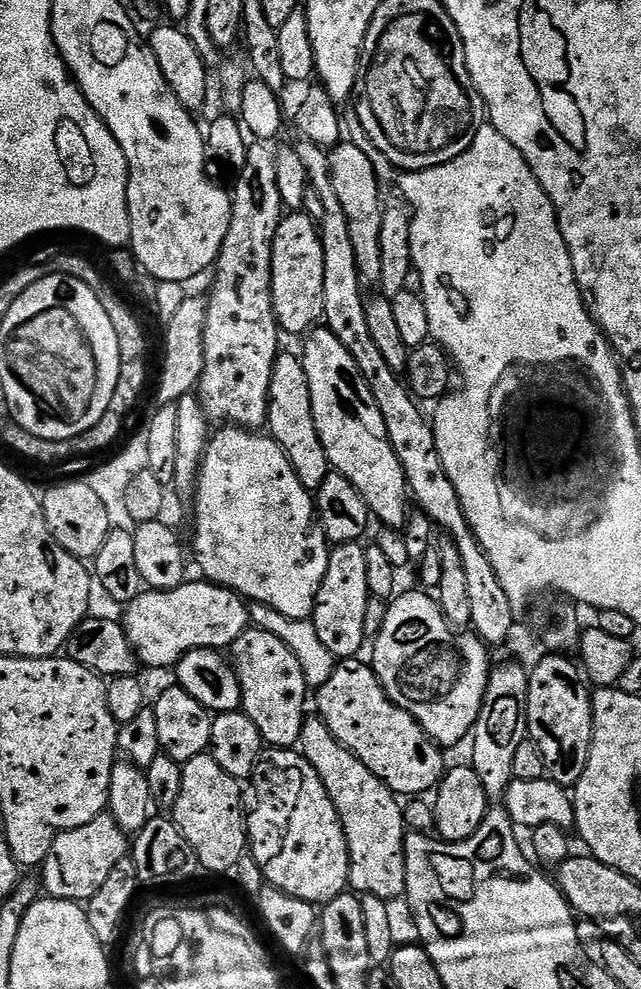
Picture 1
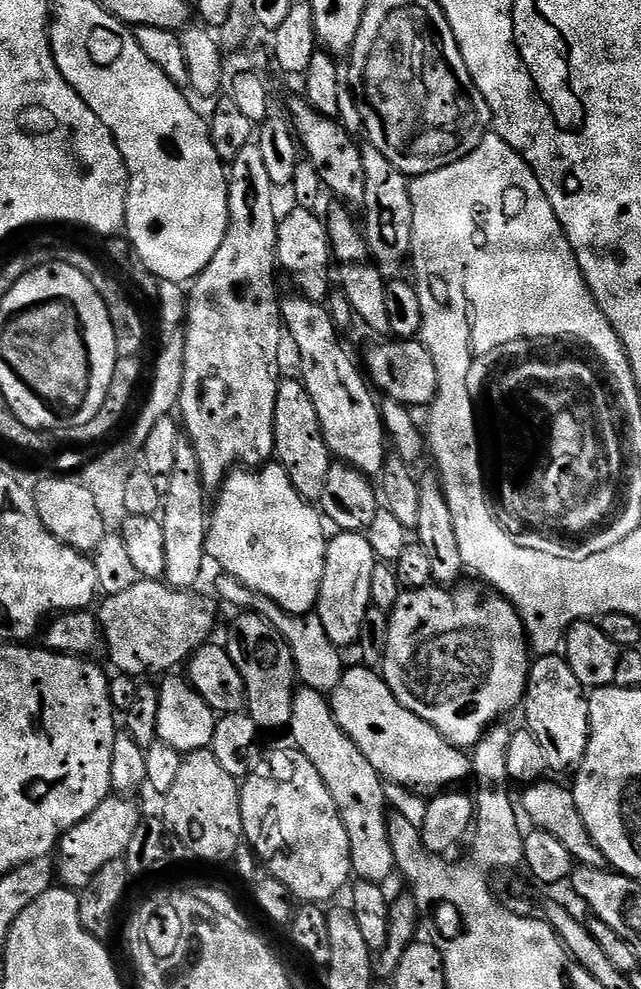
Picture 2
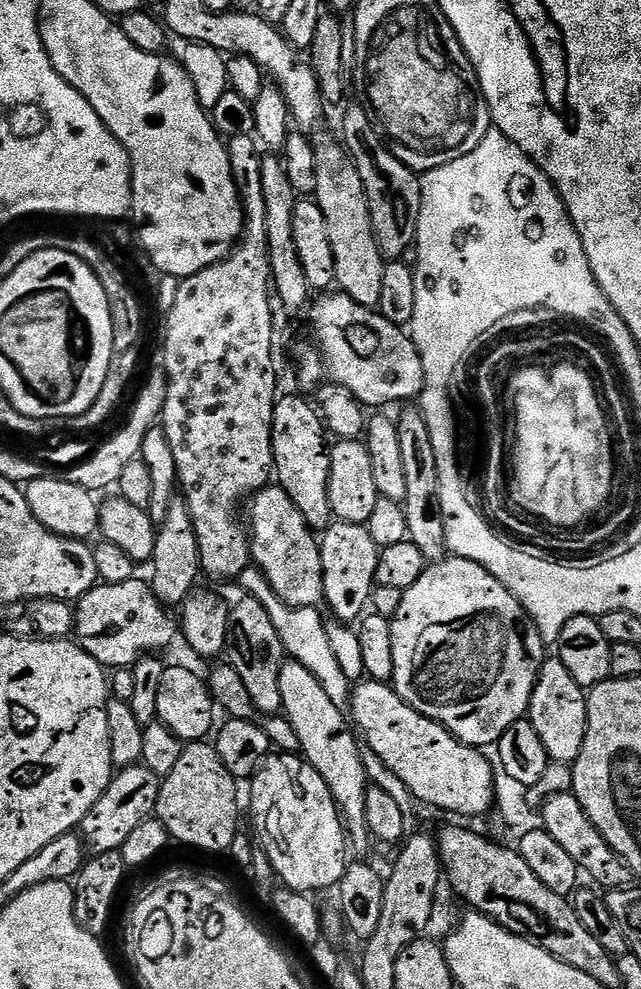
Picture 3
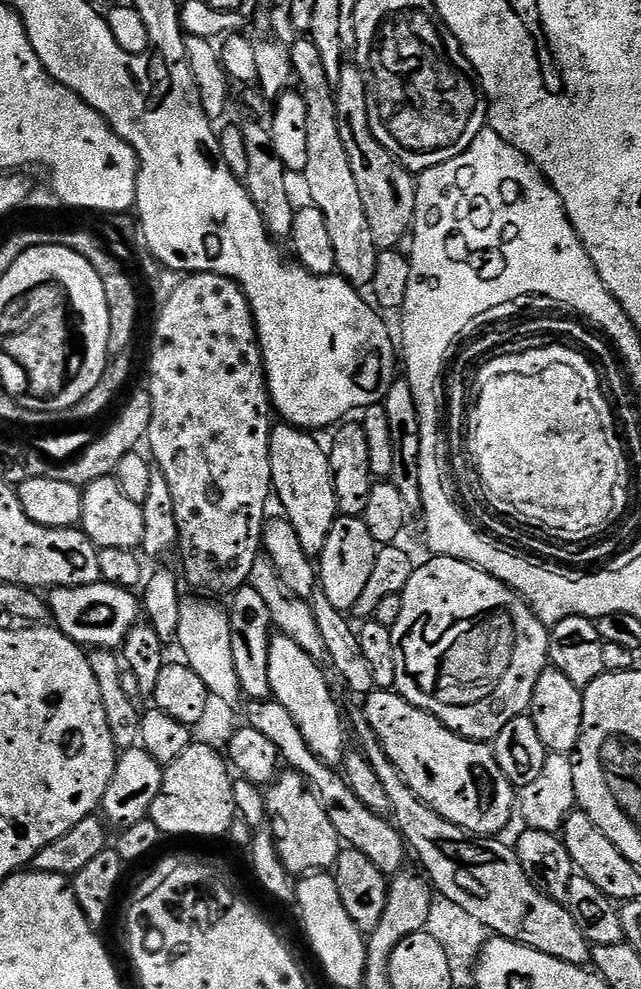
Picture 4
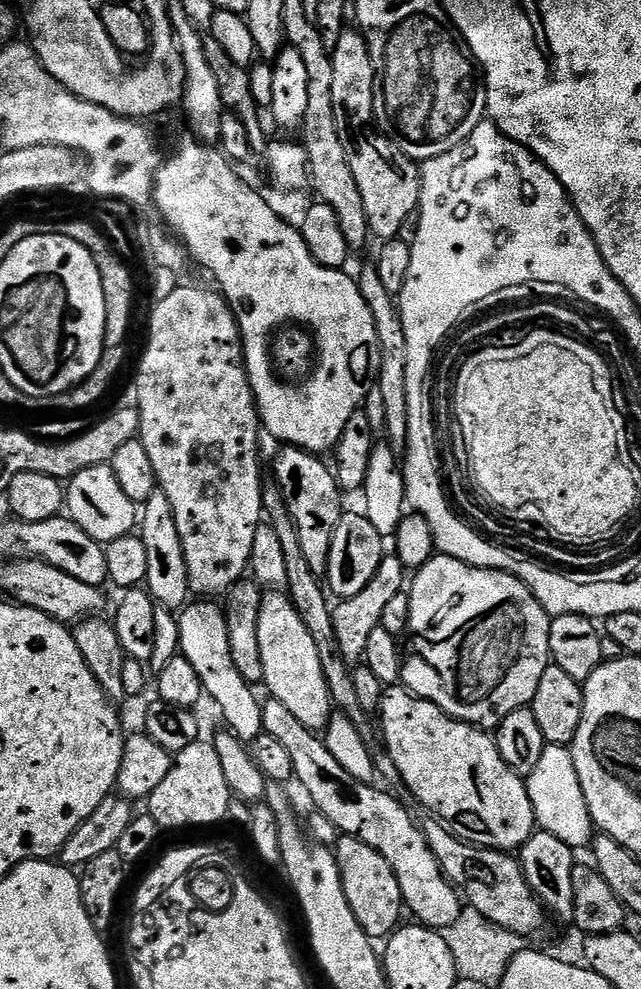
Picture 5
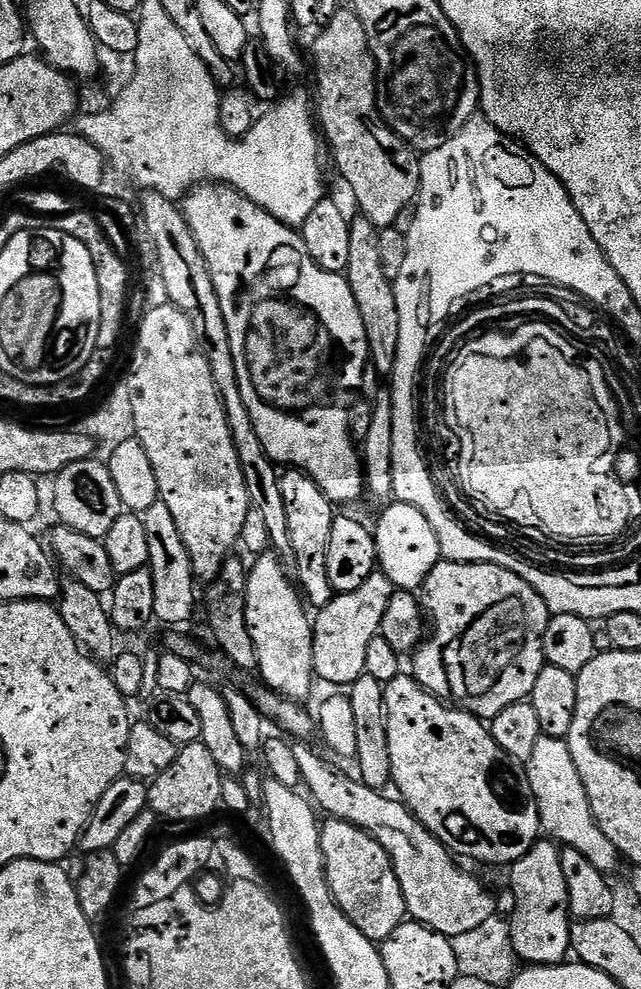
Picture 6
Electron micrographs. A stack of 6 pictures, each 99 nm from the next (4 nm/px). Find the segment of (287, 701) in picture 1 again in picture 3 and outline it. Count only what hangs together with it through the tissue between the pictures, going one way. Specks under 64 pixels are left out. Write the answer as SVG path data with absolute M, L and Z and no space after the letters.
M255 595L244 596L236 605L233 603L229 607L226 660L234 670L238 670L257 713L276 714L281 711L282 690L278 686L278 678L286 663L286 653L278 638L278 630L274 630L274 622L270 622L266 606L262 606Z

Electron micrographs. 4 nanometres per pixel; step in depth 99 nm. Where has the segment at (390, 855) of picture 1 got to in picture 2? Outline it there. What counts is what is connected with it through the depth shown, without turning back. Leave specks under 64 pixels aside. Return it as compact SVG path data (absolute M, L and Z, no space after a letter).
M297 687L288 728L292 732L291 743L296 751L310 758L310 766L318 770L322 782L326 782L326 790L330 790L330 798L334 798L342 826L346 826L346 838L350 838L353 873L361 880L384 882L391 872L397 871L396 855L390 846L388 833L390 807L384 796L385 781L376 773L374 766L366 762L366 754L354 746L346 730L338 726L325 693Z

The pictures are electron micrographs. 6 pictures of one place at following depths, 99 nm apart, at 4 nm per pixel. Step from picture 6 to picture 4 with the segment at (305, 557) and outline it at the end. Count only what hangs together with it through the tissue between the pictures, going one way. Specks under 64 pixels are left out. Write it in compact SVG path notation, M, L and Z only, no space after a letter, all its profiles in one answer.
M280 422L273 427L270 438L270 466L275 495L280 495L283 515L294 526L302 550L309 558L319 557L326 546L332 524L337 520L334 474L330 466L328 448L315 440L311 431Z

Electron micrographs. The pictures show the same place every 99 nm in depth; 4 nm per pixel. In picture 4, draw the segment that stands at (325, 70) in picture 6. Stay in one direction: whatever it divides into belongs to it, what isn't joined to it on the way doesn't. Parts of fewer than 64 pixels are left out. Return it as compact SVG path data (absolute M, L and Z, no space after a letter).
M345 63L334 87L342 146L346 146L346 154L350 158L350 170L354 170L358 190L362 194L362 206L366 206L366 218L370 222L370 230L374 230L374 242L377 249L395 249L416 218L416 180L413 173L384 149L382 142L378 142L370 130L365 73L355 63Z

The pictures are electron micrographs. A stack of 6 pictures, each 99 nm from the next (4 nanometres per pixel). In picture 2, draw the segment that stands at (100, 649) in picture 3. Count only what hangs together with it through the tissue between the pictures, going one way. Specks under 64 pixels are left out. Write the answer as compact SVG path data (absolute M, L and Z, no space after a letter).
M142 578L134 586L130 586L130 590L107 597L103 601L105 604L98 608L98 619L102 629L102 640L106 648L108 644L108 656L116 667L115 671L133 678L141 678L140 676L160 678L179 669L176 667L180 663L181 667L201 644L209 643L211 636L208 635L216 628L217 601L203 600L197 592L172 588L171 585L160 580Z

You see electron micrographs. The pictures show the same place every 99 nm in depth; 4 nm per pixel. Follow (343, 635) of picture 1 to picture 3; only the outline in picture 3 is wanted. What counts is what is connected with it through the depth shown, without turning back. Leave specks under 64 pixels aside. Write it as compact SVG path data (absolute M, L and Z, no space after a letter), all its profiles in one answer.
M333 523L323 533L319 541L320 557L322 558L322 574L324 575L324 599L327 607L332 607L331 615L341 622L356 622L365 615L372 599L372 590L377 587L376 571L381 549L371 538L370 530L362 524Z

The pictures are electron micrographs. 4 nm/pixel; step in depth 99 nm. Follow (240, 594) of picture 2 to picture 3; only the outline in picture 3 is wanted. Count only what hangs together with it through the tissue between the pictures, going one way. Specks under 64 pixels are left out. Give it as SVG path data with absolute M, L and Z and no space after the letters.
M267 586L261 588L258 598L262 602L262 606L266 606L266 610L270 614L270 622L274 622L274 630L278 630L278 638L282 642L285 653L302 666L306 666L306 670L310 670L310 674L314 674L314 678L318 678L318 682L322 682L322 690L326 690L330 702L334 702L334 706L338 706L340 712L347 713L352 702L354 684L353 681L346 678L346 674L342 674L338 661L334 659L330 638L326 638L325 617L319 616L316 613L319 611L312 606L291 608L280 601L271 588Z

